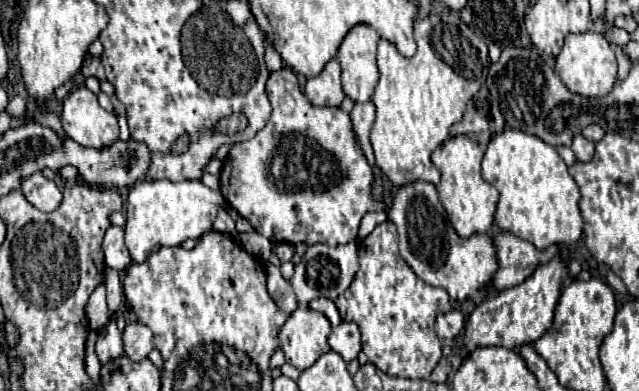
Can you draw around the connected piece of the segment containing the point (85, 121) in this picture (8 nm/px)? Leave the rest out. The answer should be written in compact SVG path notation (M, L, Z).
M87 86L73 88L63 100L61 122L65 134L81 146L103 148L119 138L115 114L103 110Z

